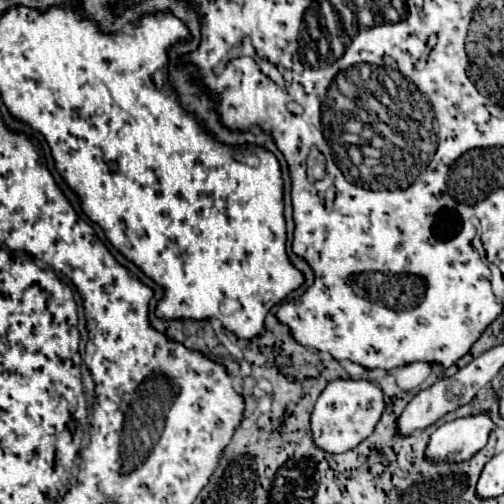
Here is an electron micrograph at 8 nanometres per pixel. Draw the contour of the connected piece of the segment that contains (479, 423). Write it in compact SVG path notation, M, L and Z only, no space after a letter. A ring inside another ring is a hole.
M485 411L459 417L433 431L425 455L433 461L467 461L485 447L493 429L495 423Z

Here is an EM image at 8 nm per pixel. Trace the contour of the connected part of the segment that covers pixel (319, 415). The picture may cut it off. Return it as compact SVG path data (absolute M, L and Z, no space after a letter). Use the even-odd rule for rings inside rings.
M353 379L331 381L319 395L311 415L311 431L317 447L329 453L343 453L357 447L363 439L373 433L383 413L383 405L383 391L377 387L377 383Z

